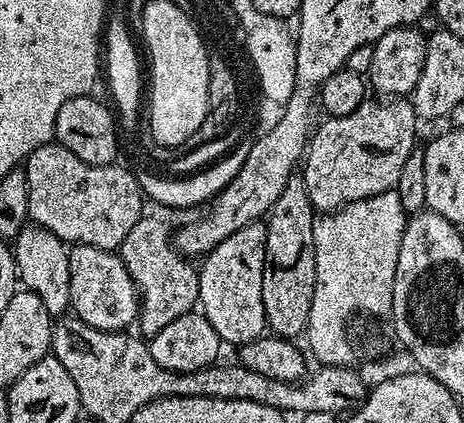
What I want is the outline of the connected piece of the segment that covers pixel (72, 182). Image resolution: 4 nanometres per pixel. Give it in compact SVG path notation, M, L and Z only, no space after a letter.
M50 143L39 147L30 157L25 158L23 168L27 175L27 203L32 224L43 226L70 246L90 245L100 249L120 250L123 239L127 239L127 234L131 232L131 227L135 227L135 223L139 223L143 216L143 194L134 170L129 167L124 169L121 163L83 163L83 159L79 159L79 155L71 155L67 147Z

